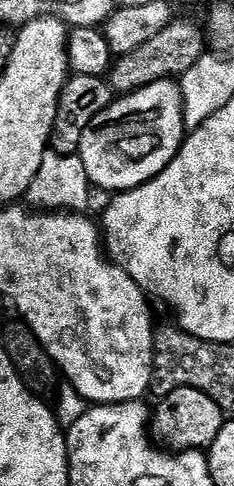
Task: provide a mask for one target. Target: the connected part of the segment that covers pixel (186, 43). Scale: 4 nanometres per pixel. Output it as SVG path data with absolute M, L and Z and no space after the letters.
M173 18L162 33L146 41L146 45L134 49L134 53L115 56L114 62L106 76L106 82L117 96L134 93L144 86L153 85L163 79L179 80L198 60L206 54L206 36L199 26L180 19Z

